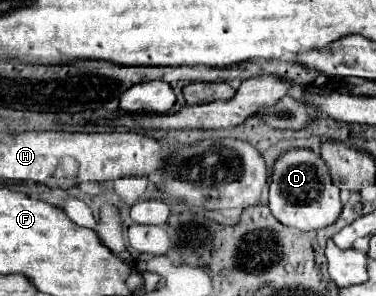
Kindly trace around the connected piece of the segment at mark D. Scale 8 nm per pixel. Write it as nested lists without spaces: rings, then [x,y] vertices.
[[[291,149],[277,159],[269,185],[269,209],[277,221],[299,231],[317,231],[339,219],[339,189],[333,185],[327,165],[319,153],[311,149]]]

